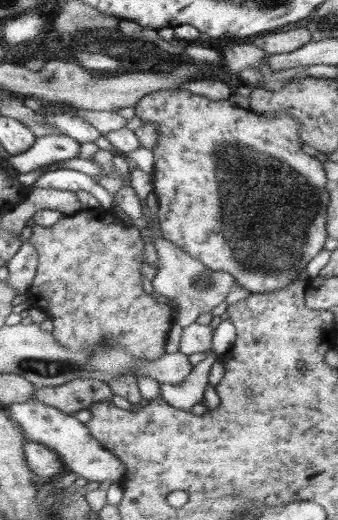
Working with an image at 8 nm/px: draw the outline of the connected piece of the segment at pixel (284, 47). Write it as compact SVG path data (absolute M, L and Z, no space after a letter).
M293 28L284 32L271 32L257 40L250 40L255 46L262 48L268 54L293 52L311 40L308 28Z

